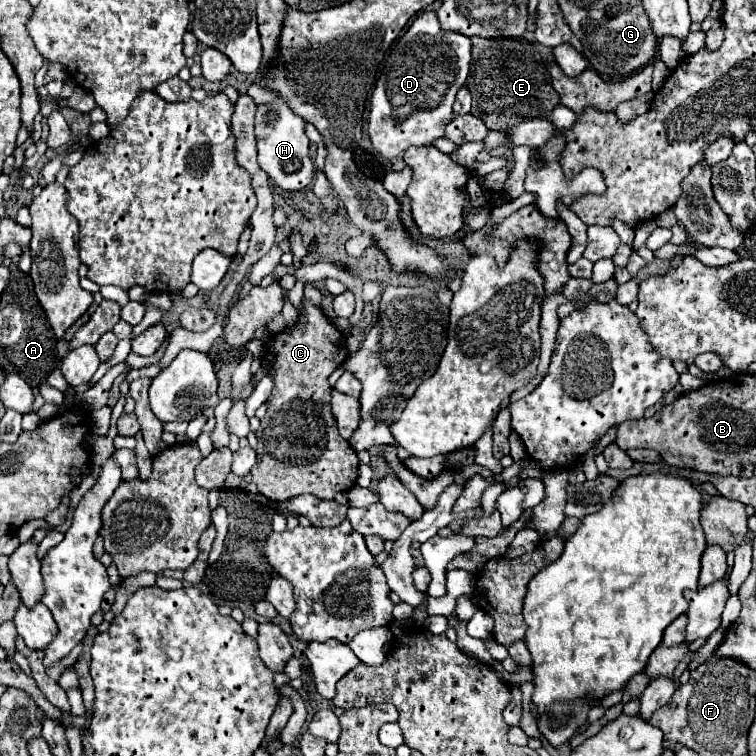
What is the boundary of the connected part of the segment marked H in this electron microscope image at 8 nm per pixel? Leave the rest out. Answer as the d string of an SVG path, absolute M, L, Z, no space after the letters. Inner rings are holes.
M272 101L258 105L256 109L256 143L258 143L258 163L268 173L268 177L284 191L302 191L314 179L314 163L308 157L308 137L304 133L304 119L292 113L292 109L282 101Z

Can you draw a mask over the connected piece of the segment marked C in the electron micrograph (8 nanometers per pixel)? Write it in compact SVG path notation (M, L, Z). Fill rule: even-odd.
M306 297L302 299L302 303L304 303L304 311L302 311L304 319L298 319L294 325L282 329L280 333L272 333L270 347L264 347L264 357L262 357L268 369L268 375L274 379L274 387L272 387L270 397L266 399L268 411L256 431L258 465L250 471L250 479L256 483L258 491L272 501L288 501L304 493L312 493L320 499L334 499L336 493L348 491L356 485L358 465L360 465L350 443L340 437L336 419L330 411L332 387L328 383L328 377L348 357L346 339L336 329L336 325L320 311L320 307L316 307ZM266 349L278 349L278 351L266 357Z

